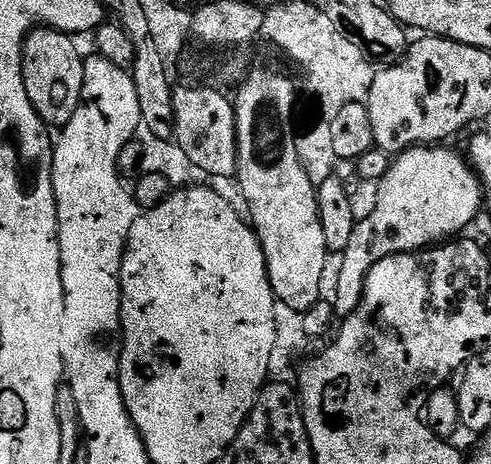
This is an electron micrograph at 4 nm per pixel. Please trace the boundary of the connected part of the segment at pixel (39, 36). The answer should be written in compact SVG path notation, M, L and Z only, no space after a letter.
M39 27L23 44L23 89L29 95L29 103L48 127L62 127L73 119L77 107L83 101L84 54L79 54L75 41L66 32Z

